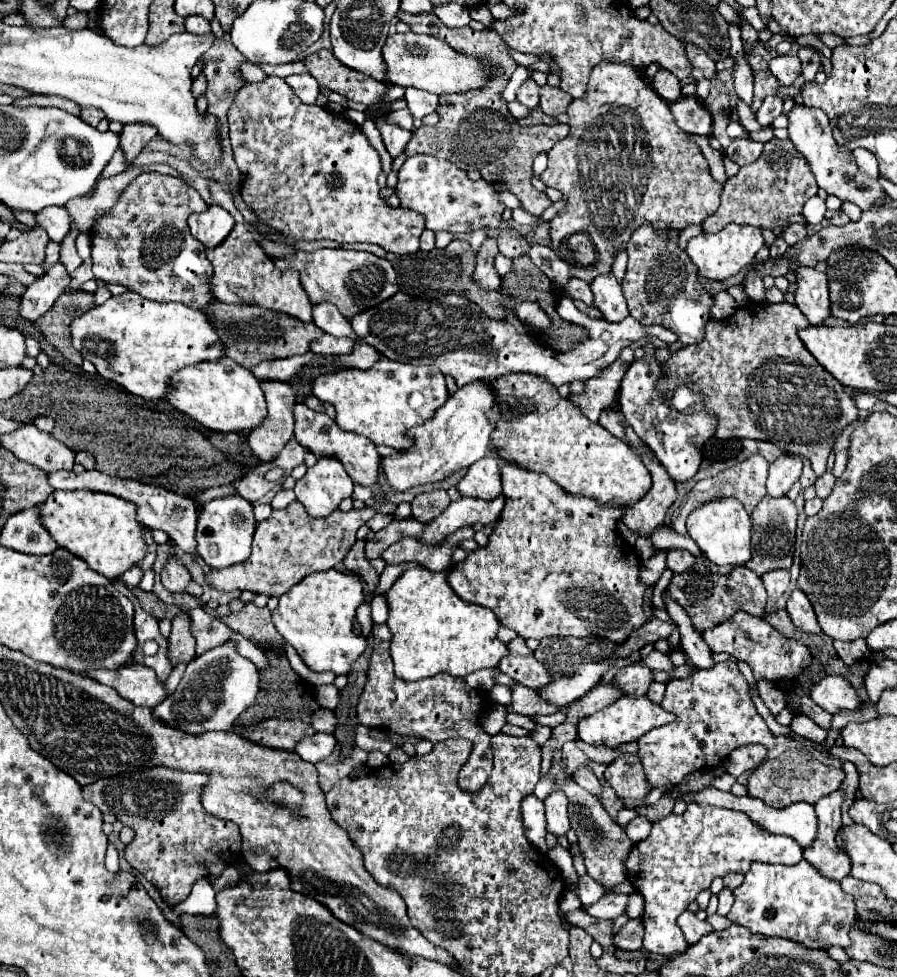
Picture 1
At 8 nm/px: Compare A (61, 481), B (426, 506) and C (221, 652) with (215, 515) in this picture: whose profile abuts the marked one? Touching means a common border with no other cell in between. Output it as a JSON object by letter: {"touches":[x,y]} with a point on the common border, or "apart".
{"A":{"touches":[195,532]},"B":"apart","C":"apart"}

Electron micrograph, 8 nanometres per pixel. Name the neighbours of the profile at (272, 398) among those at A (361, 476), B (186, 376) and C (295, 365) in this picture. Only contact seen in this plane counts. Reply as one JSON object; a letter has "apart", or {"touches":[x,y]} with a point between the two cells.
{"A":{"touches":[294,418]},"B":{"touches":[266,408]},"C":{"touches":[275,379]}}

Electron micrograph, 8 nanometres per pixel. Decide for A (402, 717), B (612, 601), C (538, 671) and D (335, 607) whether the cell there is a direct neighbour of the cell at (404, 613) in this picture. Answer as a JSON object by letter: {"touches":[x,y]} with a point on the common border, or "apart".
{"A":{"touches":[415,680]},"B":{"touches":[467,601]},"C":{"touches":[502,658]},"D":"apart"}

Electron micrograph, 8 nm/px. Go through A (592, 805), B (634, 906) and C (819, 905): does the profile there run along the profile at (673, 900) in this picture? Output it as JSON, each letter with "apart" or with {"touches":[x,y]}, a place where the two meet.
{"A":{"touches":[626,864]},"B":{"touches":[643,900]},"C":{"touches":[773,863]}}

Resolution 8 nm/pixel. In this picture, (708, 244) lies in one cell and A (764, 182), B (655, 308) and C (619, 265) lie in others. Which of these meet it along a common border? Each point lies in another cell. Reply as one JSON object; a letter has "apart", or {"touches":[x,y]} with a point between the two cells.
{"A":{"touches":[731,223]},"B":{"touches":[692,263]},"C":"apart"}

